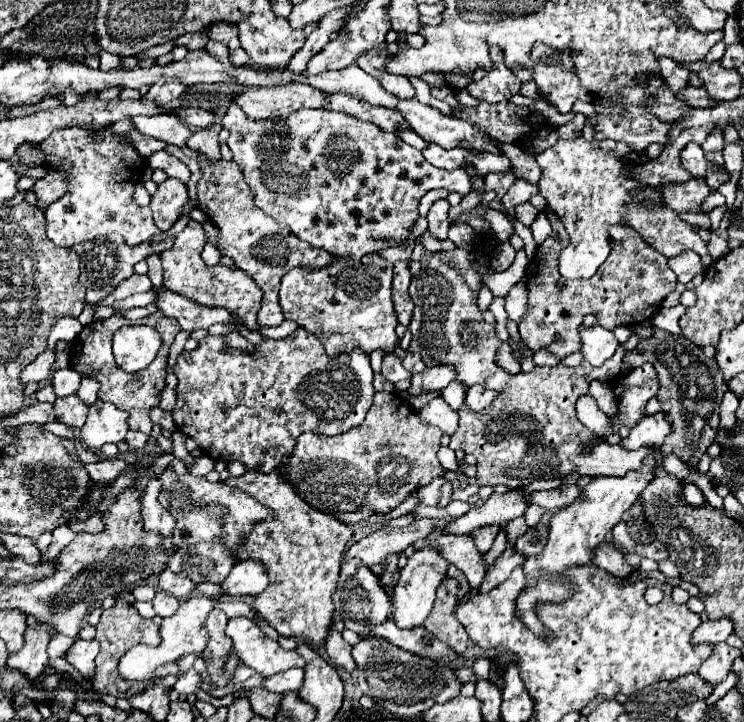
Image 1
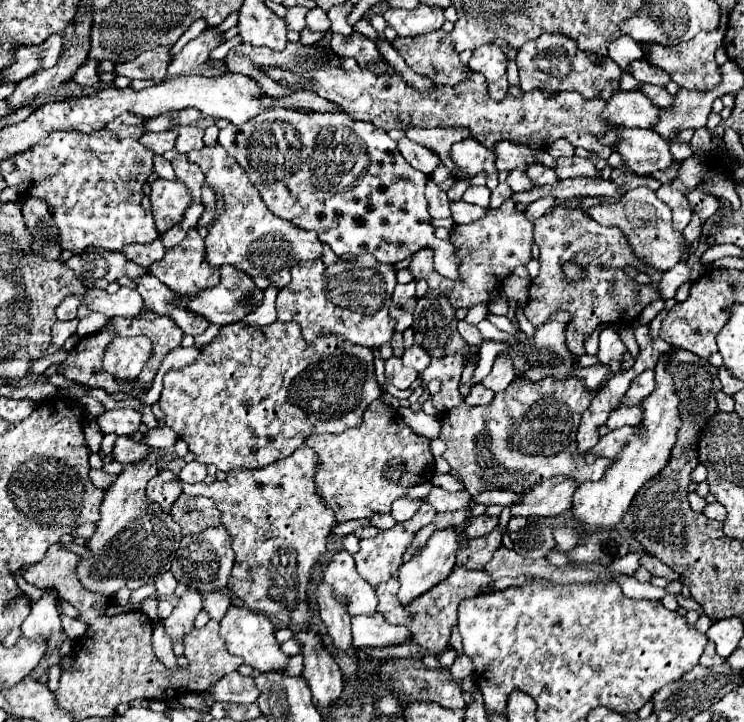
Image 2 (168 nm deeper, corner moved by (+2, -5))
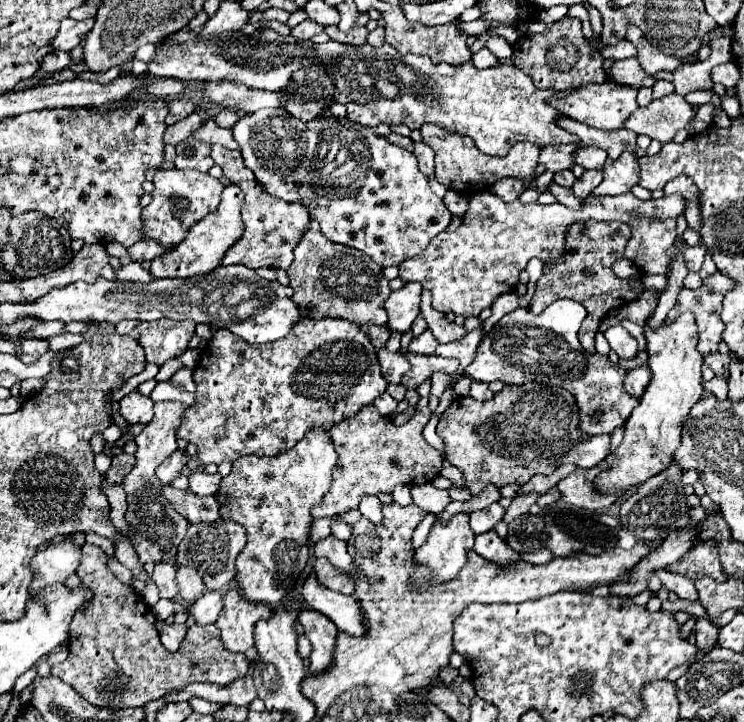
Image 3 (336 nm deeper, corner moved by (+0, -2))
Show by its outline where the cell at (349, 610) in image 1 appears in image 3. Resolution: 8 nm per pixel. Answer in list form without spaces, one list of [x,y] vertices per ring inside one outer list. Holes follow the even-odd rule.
[[[332,534],[326,536],[326,538],[322,538],[322,540],[318,540],[318,542],[314,544],[314,554],[316,554],[318,558],[320,558],[320,556],[328,558],[330,562],[334,562],[334,566],[336,566],[338,570],[342,570],[342,572],[346,572],[346,574],[348,574],[350,570],[354,570],[354,562],[352,562],[352,556],[350,556],[348,550],[346,550],[346,542],[334,538]]]

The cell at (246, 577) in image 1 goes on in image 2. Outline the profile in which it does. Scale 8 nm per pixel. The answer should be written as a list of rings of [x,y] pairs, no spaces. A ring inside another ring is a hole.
[[[222,589],[220,593],[208,593],[204,597],[204,609],[210,613],[210,619],[220,621],[230,609],[230,601],[232,601],[232,593],[228,593],[228,589]]]

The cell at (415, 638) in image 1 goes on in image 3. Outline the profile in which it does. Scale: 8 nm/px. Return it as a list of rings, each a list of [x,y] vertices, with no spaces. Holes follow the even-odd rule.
[[[314,572],[308,574],[308,578],[302,586],[302,596],[310,608],[328,616],[338,626],[338,630],[344,630],[352,636],[362,636],[366,632],[366,628],[362,624],[360,604],[350,596],[342,596],[338,592],[328,590],[326,586],[322,586]]]

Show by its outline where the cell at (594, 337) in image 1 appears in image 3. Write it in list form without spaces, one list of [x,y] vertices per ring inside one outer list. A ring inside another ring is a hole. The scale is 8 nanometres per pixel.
[[[614,326],[614,328],[606,330],[604,336],[606,336],[610,348],[612,348],[620,358],[630,360],[630,358],[636,356],[636,352],[638,352],[638,348],[636,348],[636,338],[634,338],[628,330],[624,330],[622,326]]]

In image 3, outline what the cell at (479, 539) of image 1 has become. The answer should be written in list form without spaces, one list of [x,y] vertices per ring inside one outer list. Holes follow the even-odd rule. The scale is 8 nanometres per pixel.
[[[496,502],[496,504],[490,504],[488,508],[480,510],[480,512],[472,512],[470,514],[470,526],[474,530],[474,534],[482,534],[482,532],[488,532],[496,526],[498,520],[504,518],[504,508]]]

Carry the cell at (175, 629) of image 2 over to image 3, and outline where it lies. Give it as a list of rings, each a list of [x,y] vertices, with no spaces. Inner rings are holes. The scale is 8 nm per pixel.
[[[176,566],[176,584],[180,588],[180,596],[192,604],[196,598],[200,598],[206,590],[202,578],[198,576],[198,570],[190,566]]]

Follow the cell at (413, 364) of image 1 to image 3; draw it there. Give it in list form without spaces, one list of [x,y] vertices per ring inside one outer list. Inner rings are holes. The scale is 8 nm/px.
[[[426,330],[424,334],[420,334],[420,336],[412,338],[412,342],[410,342],[408,350],[410,350],[410,352],[416,352],[416,354],[428,354],[428,356],[430,356],[430,354],[434,354],[436,346],[438,346],[436,338],[432,336],[432,332],[430,332],[430,330]]]

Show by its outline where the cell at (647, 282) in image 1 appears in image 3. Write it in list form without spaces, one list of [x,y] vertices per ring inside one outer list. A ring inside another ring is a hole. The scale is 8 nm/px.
[[[622,222],[574,224],[566,234],[566,256],[560,262],[556,262],[554,266],[546,266],[544,274],[536,282],[536,292],[534,292],[534,298],[530,302],[530,310],[534,314],[542,314],[550,302],[570,298],[570,296],[574,296],[570,300],[580,302],[588,310],[588,314],[586,314],[586,318],[578,330],[580,344],[584,346],[584,350],[588,354],[596,354],[594,336],[600,328],[602,318],[612,308],[622,308],[640,294],[640,288],[632,288],[628,282],[620,280],[612,272],[612,264],[624,256],[626,238],[630,238],[630,234],[632,234],[630,226],[626,226]]]

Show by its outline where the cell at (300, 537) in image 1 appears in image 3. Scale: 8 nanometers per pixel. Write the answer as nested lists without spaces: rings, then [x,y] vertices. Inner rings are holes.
[[[312,428],[306,432],[306,436],[296,442],[290,450],[276,454],[276,456],[246,456],[238,458],[234,462],[232,472],[222,478],[220,490],[216,494],[216,500],[220,502],[220,516],[232,518],[238,524],[246,528],[248,542],[244,550],[236,558],[236,584],[242,592],[242,596],[250,602],[264,602],[270,606],[276,606],[282,602],[282,598],[288,594],[294,582],[294,570],[304,570],[308,556],[310,556],[310,506],[320,504],[324,494],[330,490],[330,478],[332,468],[336,466],[338,456],[334,450],[334,442],[330,442],[330,434],[326,428]]]

